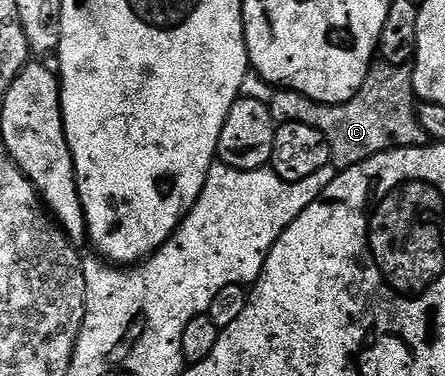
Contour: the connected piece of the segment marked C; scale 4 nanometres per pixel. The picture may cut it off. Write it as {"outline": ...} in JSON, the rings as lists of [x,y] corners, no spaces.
{"outline":[[[375,62],[362,88],[346,103],[317,103],[299,91],[278,89],[269,105],[275,124],[312,125],[312,129],[324,133],[330,146],[331,164],[338,169],[360,165],[385,151],[425,147],[428,143],[418,120],[414,76],[406,67],[391,63]]]}

